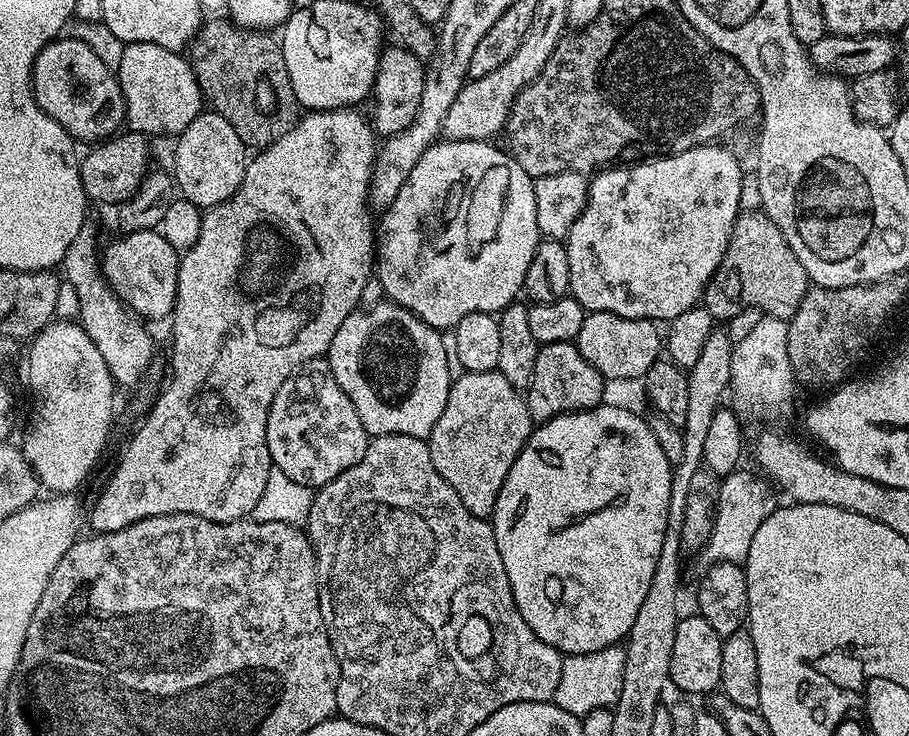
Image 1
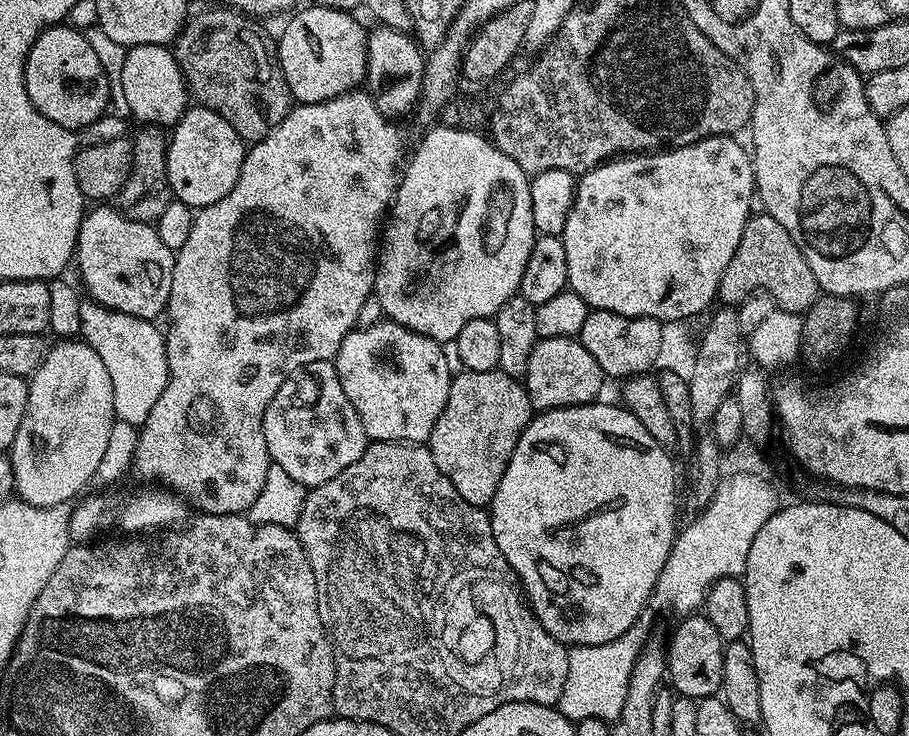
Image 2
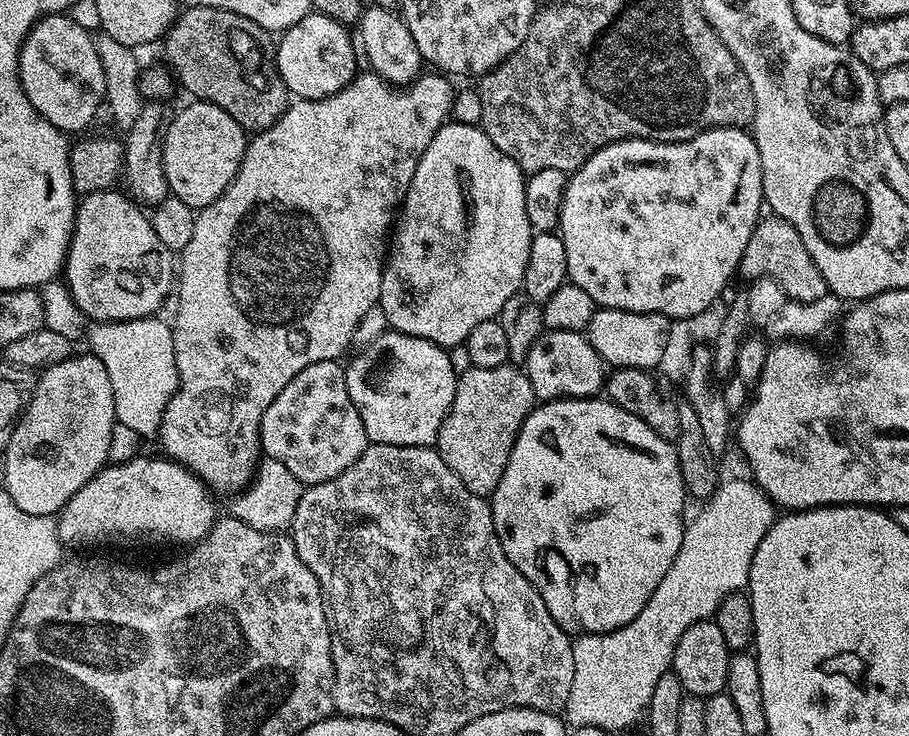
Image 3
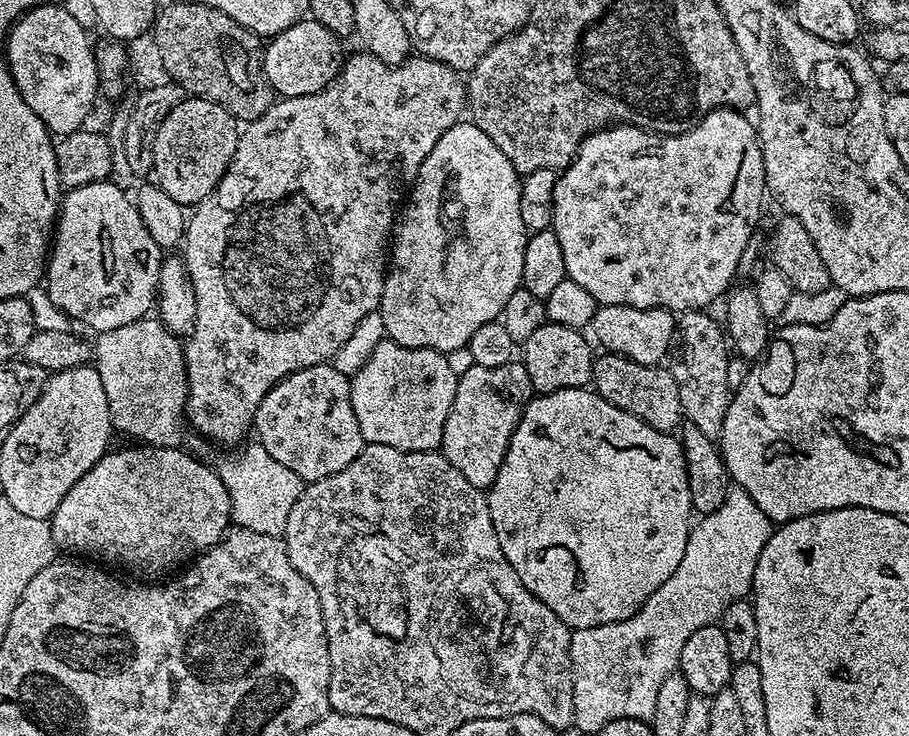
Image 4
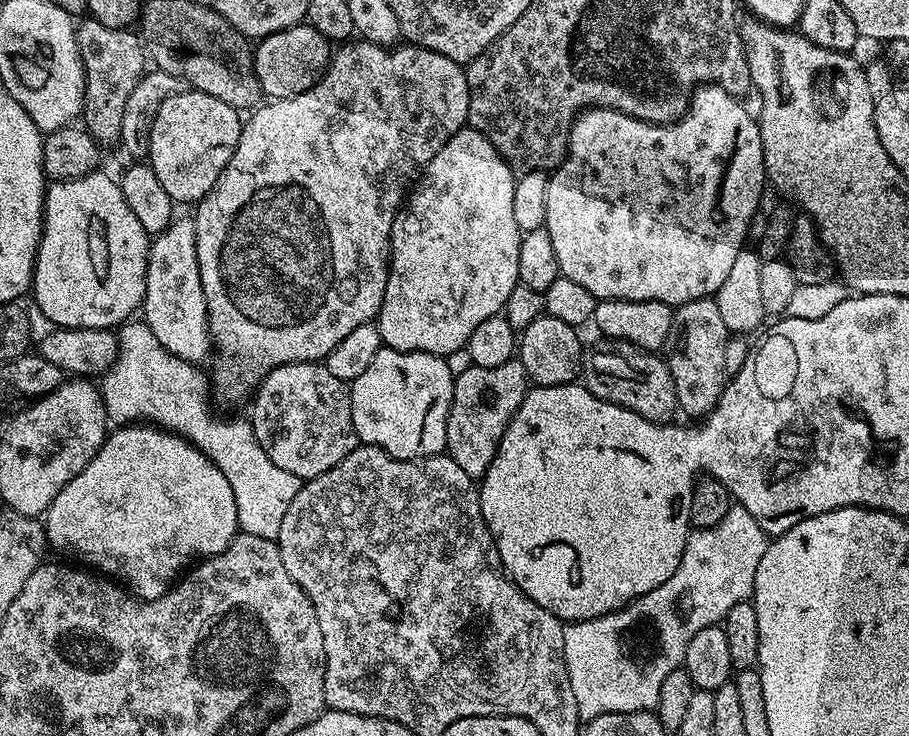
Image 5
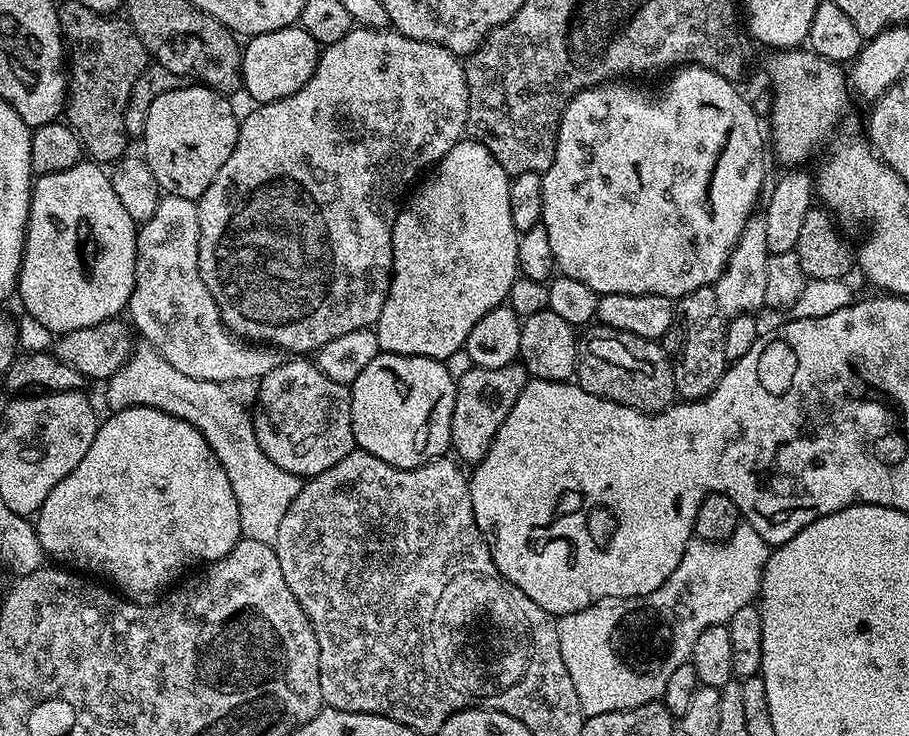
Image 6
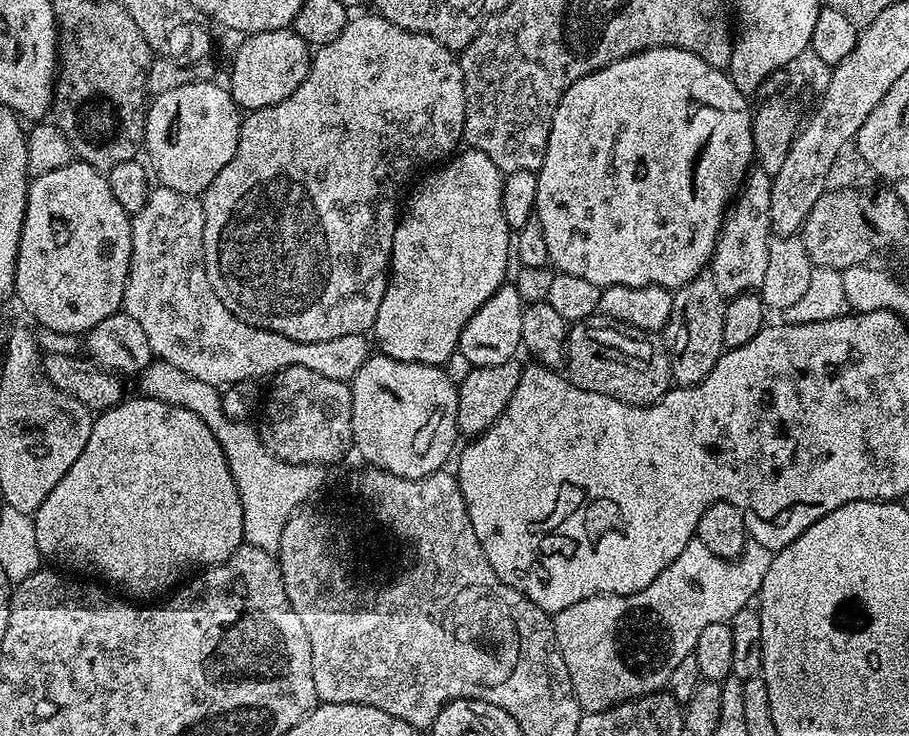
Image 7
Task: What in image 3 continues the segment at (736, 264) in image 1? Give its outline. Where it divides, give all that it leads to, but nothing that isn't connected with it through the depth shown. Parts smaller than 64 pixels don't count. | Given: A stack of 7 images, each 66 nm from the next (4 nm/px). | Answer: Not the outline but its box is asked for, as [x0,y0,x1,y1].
[739,215,829,302]

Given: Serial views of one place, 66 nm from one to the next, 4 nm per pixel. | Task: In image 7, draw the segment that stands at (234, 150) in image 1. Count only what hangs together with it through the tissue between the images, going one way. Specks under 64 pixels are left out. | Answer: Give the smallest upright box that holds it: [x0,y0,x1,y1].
[144,80,241,197]

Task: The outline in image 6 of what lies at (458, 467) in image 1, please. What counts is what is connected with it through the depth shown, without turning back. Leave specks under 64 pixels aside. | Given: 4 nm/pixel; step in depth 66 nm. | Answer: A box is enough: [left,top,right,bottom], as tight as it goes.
[450,362,529,465]

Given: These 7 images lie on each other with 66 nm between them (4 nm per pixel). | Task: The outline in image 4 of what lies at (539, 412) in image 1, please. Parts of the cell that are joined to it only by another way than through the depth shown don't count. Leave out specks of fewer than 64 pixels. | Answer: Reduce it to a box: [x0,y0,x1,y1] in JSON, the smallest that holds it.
[522,322,594,394]

